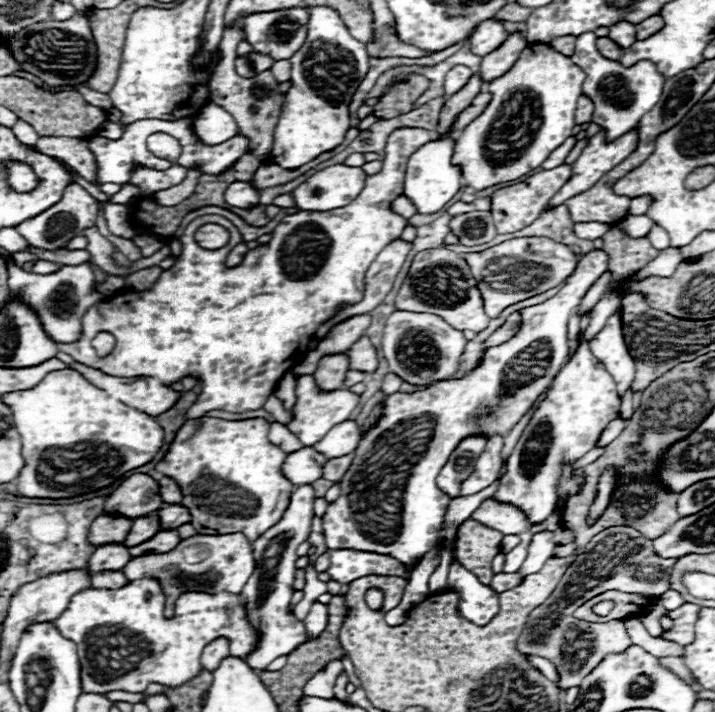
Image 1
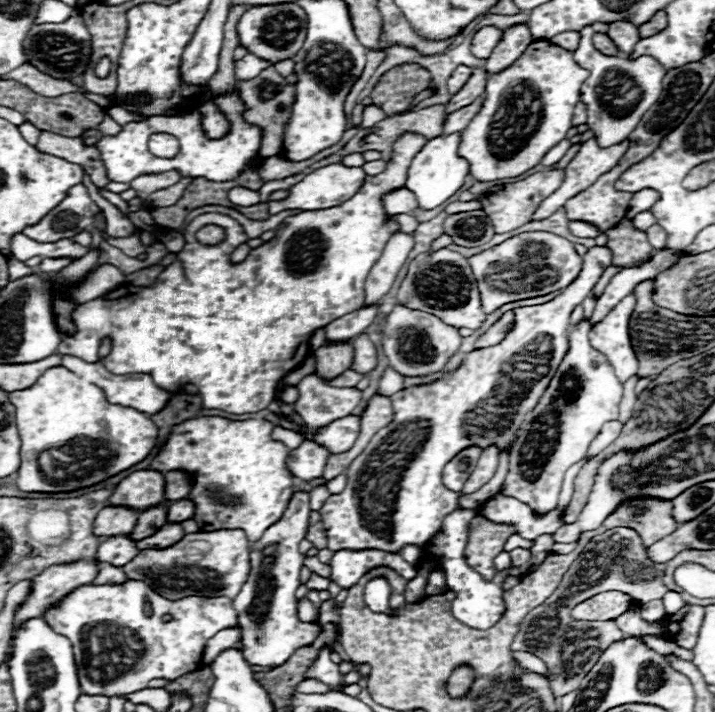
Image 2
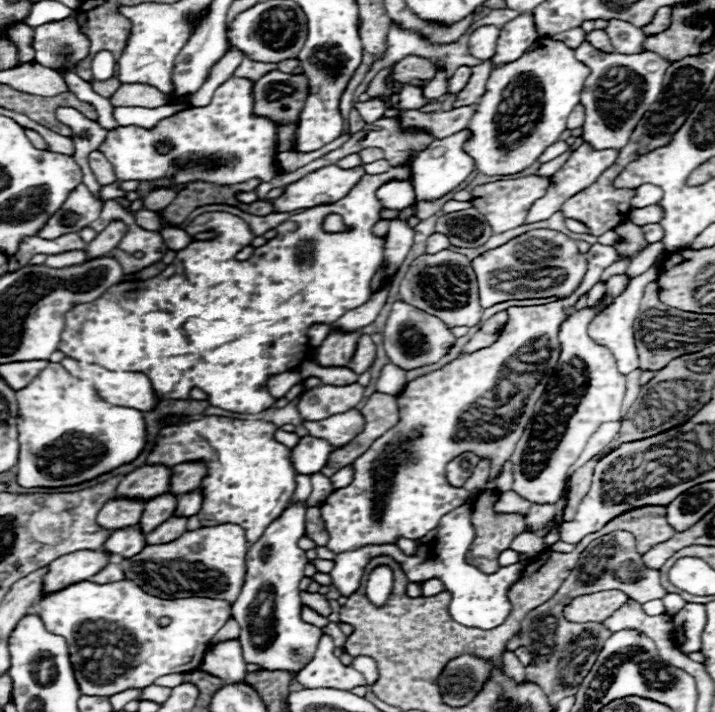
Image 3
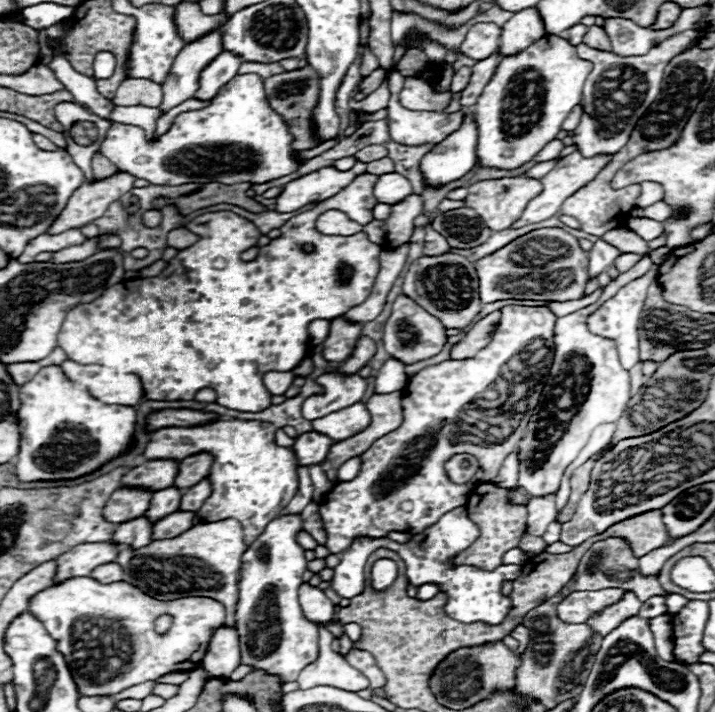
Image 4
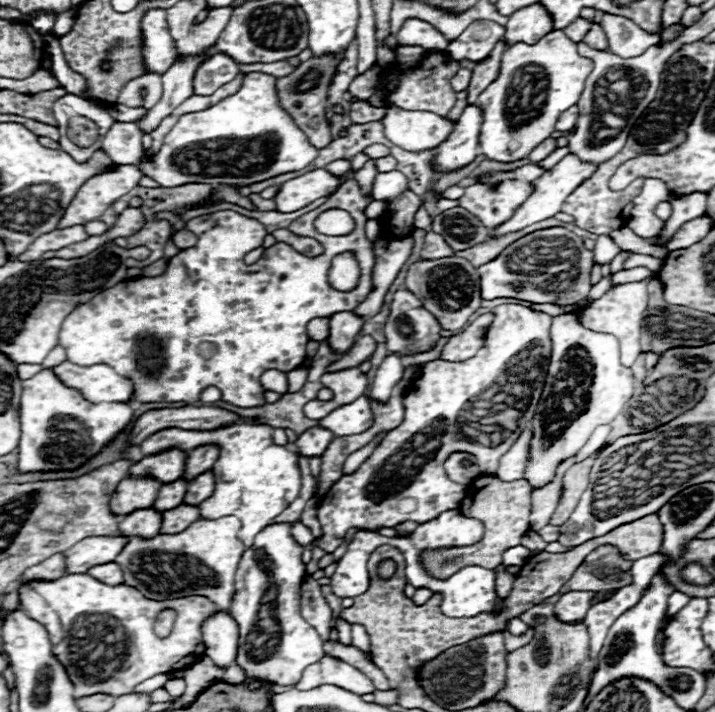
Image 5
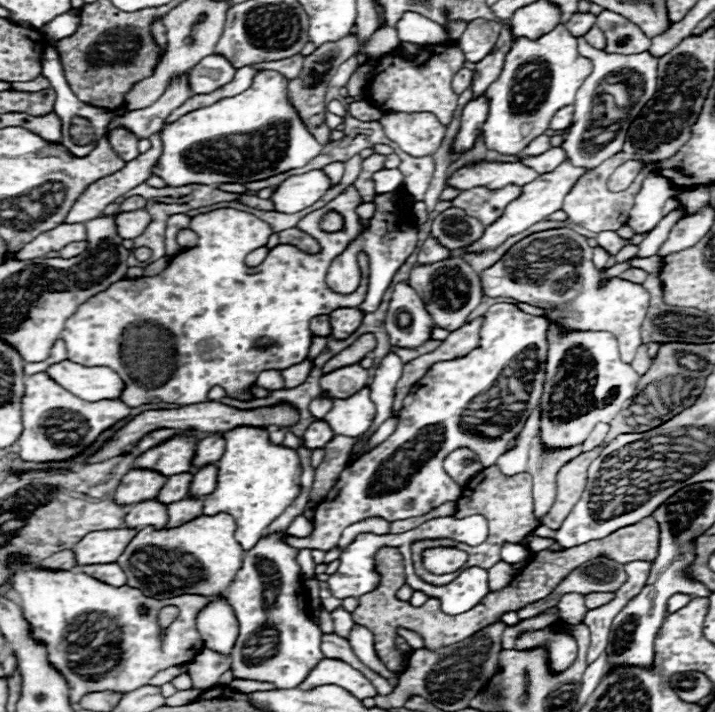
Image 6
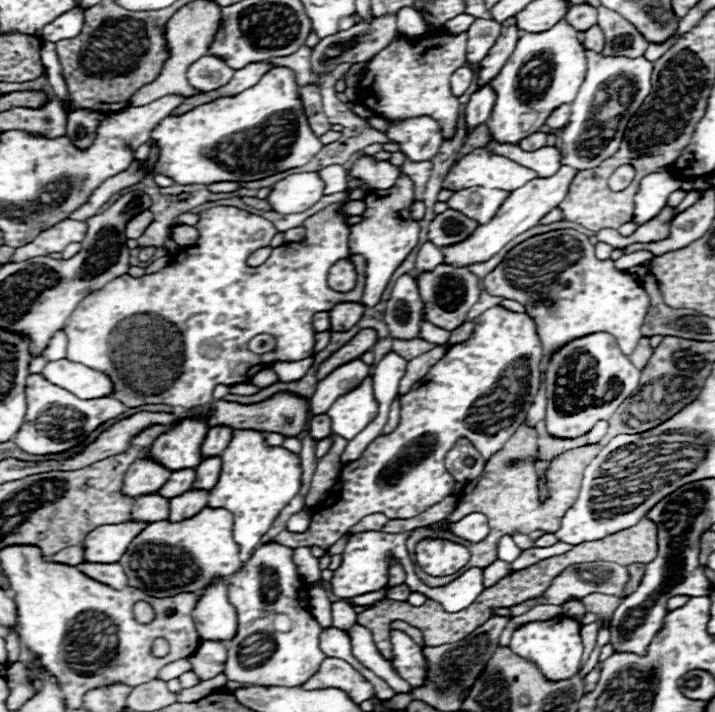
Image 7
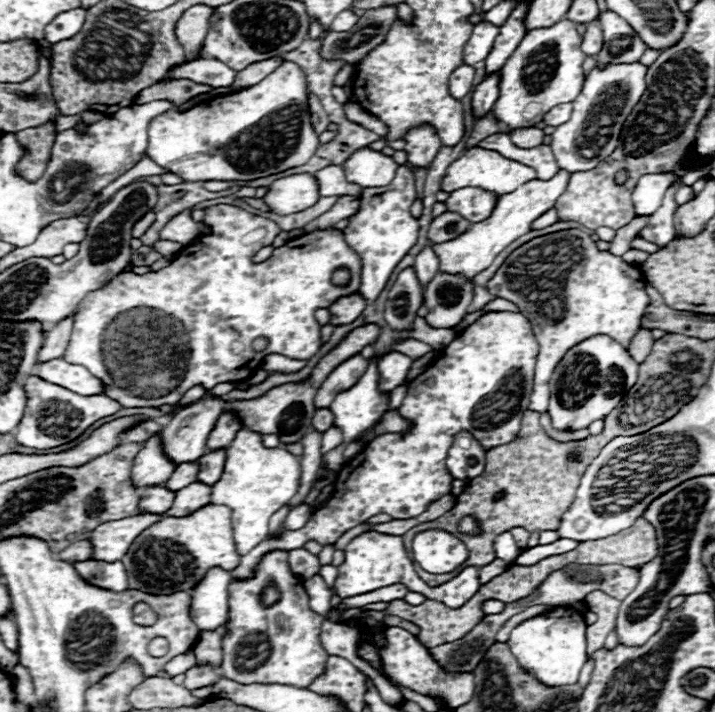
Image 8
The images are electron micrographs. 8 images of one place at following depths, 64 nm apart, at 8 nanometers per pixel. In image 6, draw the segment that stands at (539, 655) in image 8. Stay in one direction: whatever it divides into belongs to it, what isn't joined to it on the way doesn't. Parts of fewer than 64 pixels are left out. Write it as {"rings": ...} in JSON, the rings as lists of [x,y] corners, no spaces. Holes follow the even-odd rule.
{"rings":[[[542,628],[534,632],[520,634],[516,640],[514,650],[532,650],[536,646],[542,646],[548,654],[548,666],[552,672],[564,672],[570,668],[578,656],[576,640],[564,632],[564,628]]]}

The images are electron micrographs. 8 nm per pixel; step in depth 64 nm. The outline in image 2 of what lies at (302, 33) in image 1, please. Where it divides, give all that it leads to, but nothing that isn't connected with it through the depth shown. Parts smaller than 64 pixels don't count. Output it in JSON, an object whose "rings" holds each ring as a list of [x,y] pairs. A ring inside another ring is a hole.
{"rings":[[[268,4],[250,8],[238,20],[238,38],[240,46],[248,48],[250,54],[258,56],[260,60],[268,60],[272,64],[292,58],[306,40],[306,12],[298,4]]]}

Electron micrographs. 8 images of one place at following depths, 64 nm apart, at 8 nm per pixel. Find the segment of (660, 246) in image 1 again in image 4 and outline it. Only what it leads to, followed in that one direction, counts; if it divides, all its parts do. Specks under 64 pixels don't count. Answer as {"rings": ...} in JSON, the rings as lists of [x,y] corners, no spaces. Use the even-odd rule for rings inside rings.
{"rings":[[[636,216],[636,218],[630,218],[628,224],[626,224],[630,230],[634,230],[640,238],[644,240],[654,240],[662,234],[662,222],[656,222],[656,220],[650,220],[650,218],[642,218],[642,216]]]}

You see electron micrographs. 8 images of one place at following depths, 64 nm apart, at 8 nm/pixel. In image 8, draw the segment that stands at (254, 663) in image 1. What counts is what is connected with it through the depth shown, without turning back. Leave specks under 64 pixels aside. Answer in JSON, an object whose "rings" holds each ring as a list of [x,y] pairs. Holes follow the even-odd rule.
{"rings":[[[278,550],[278,552],[266,554],[258,566],[258,574],[254,576],[254,580],[246,580],[246,582],[232,580],[228,604],[230,604],[230,622],[226,624],[226,632],[222,636],[222,664],[220,664],[220,672],[226,678],[238,684],[284,684],[284,686],[308,688],[314,678],[324,674],[326,660],[328,660],[328,654],[320,642],[320,628],[322,628],[324,618],[310,610],[308,594],[302,586],[302,580],[294,576],[294,572],[288,568],[288,552]],[[250,648],[268,650],[266,658],[260,656],[258,660],[260,666],[252,668]]]}

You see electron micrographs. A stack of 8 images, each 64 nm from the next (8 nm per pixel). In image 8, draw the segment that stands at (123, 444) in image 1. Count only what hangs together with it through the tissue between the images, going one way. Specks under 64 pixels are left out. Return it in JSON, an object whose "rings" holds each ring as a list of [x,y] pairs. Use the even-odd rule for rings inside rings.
{"rings":[[[30,376],[24,384],[26,392],[26,412],[22,416],[22,422],[16,428],[16,440],[22,446],[28,448],[54,448],[60,444],[66,444],[70,440],[76,440],[88,426],[92,426],[96,420],[110,416],[118,412],[122,406],[108,398],[108,396],[78,396],[76,392],[70,392],[58,384],[50,384],[38,376]]]}

